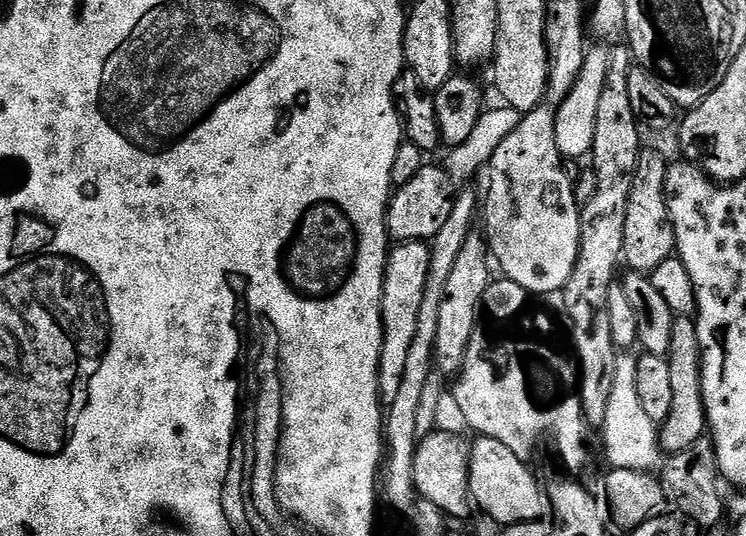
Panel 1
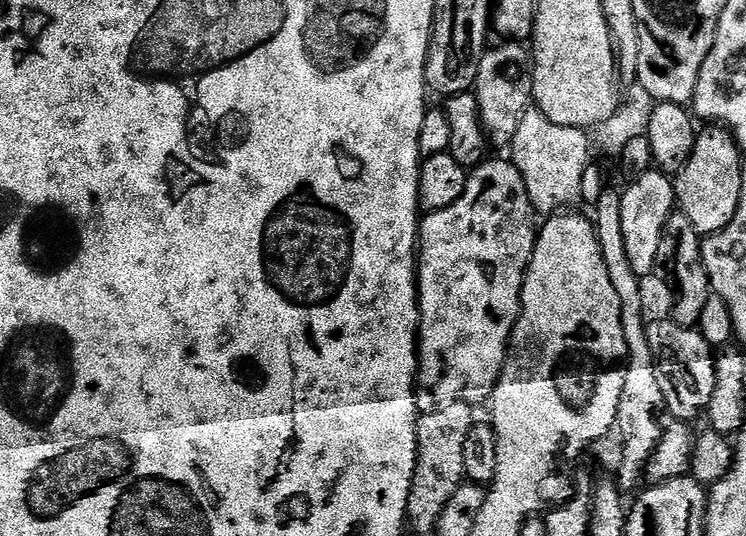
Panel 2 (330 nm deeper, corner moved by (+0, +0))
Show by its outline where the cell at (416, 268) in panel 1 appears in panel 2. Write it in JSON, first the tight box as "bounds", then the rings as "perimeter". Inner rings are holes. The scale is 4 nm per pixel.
{"bounds":[418,159,538,406],"perimeter":[[[489,159],[480,165],[479,168],[471,169],[468,181],[466,182],[466,190],[462,194],[462,198],[458,198],[458,202],[454,202],[454,206],[446,206],[446,210],[438,210],[437,212],[429,212],[420,221],[420,231],[418,233],[418,295],[420,297],[420,326],[418,329],[418,364],[421,369],[424,368],[440,368],[436,372],[436,381],[432,384],[432,396],[436,399],[435,403],[439,406],[450,406],[454,402],[462,402],[463,404],[471,404],[479,406],[480,403],[491,401],[492,392],[496,389],[496,384],[500,380],[500,372],[504,369],[504,361],[508,358],[508,350],[512,338],[512,332],[516,328],[516,320],[520,317],[520,299],[522,298],[522,290],[524,289],[524,276],[528,272],[528,263],[534,254],[534,246],[536,245],[536,234],[538,231],[538,220],[534,215],[534,209],[530,202],[530,194],[526,190],[526,182],[522,182],[522,174],[512,163],[511,159],[504,160]]]}

